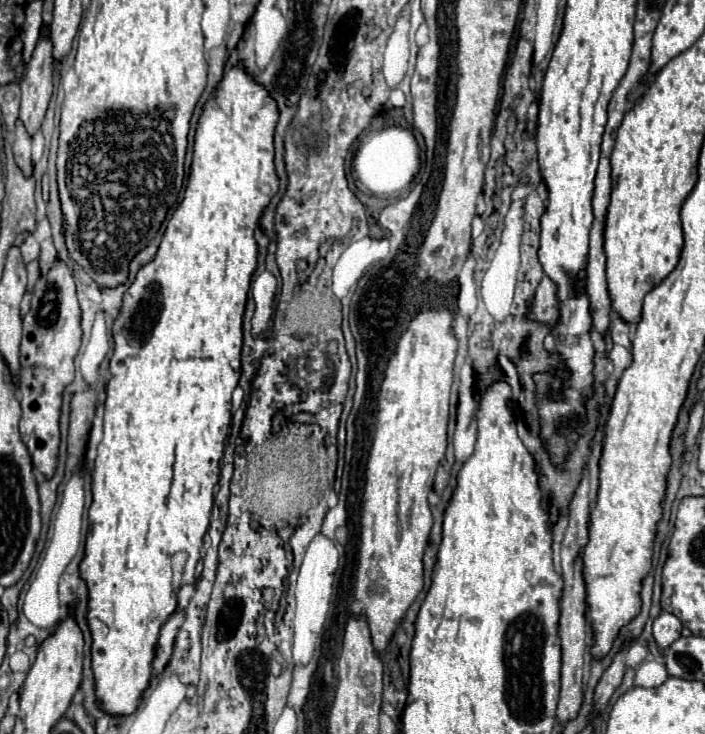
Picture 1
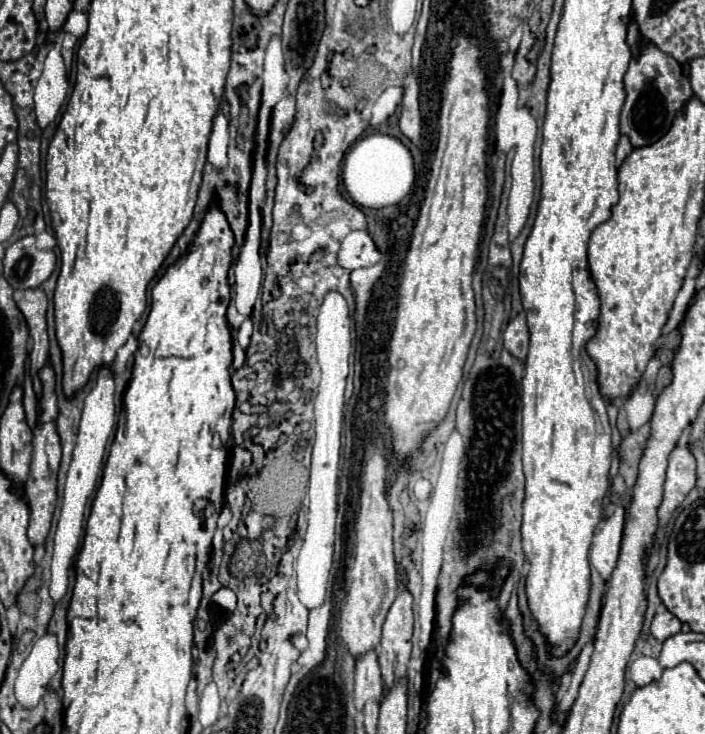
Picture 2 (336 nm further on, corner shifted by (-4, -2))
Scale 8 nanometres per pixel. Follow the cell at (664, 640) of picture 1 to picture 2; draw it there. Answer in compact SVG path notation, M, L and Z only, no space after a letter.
M669 611L657 613L653 623L651 623L651 633L659 641L665 641L665 639L669 639L671 635L675 635L679 631L681 631L681 621L675 615L671 615Z

